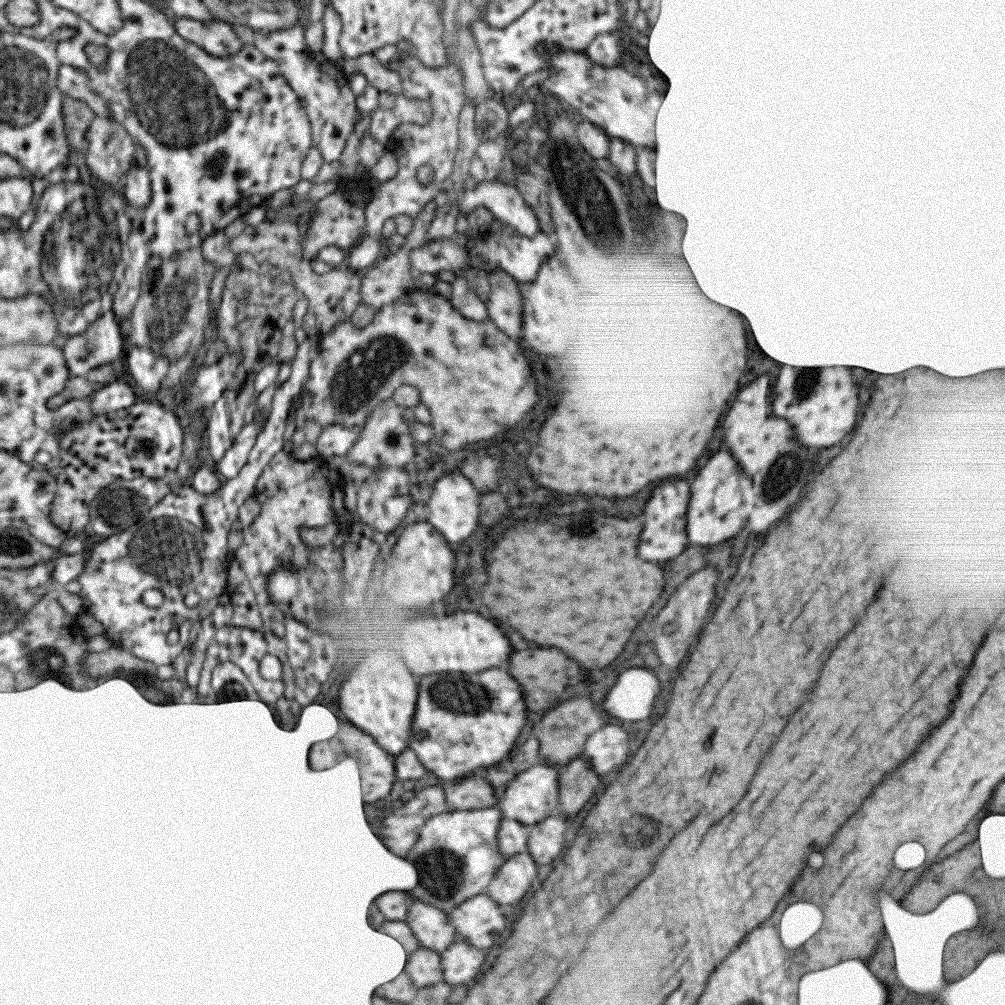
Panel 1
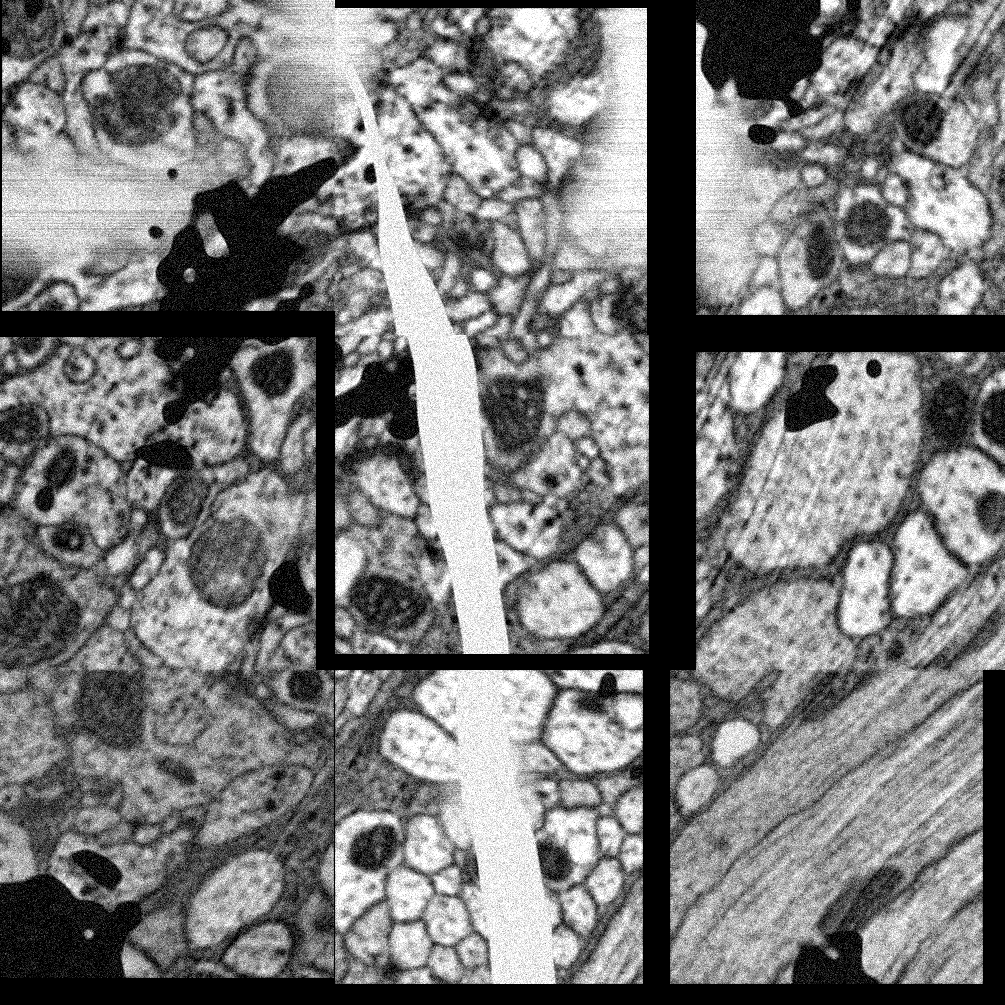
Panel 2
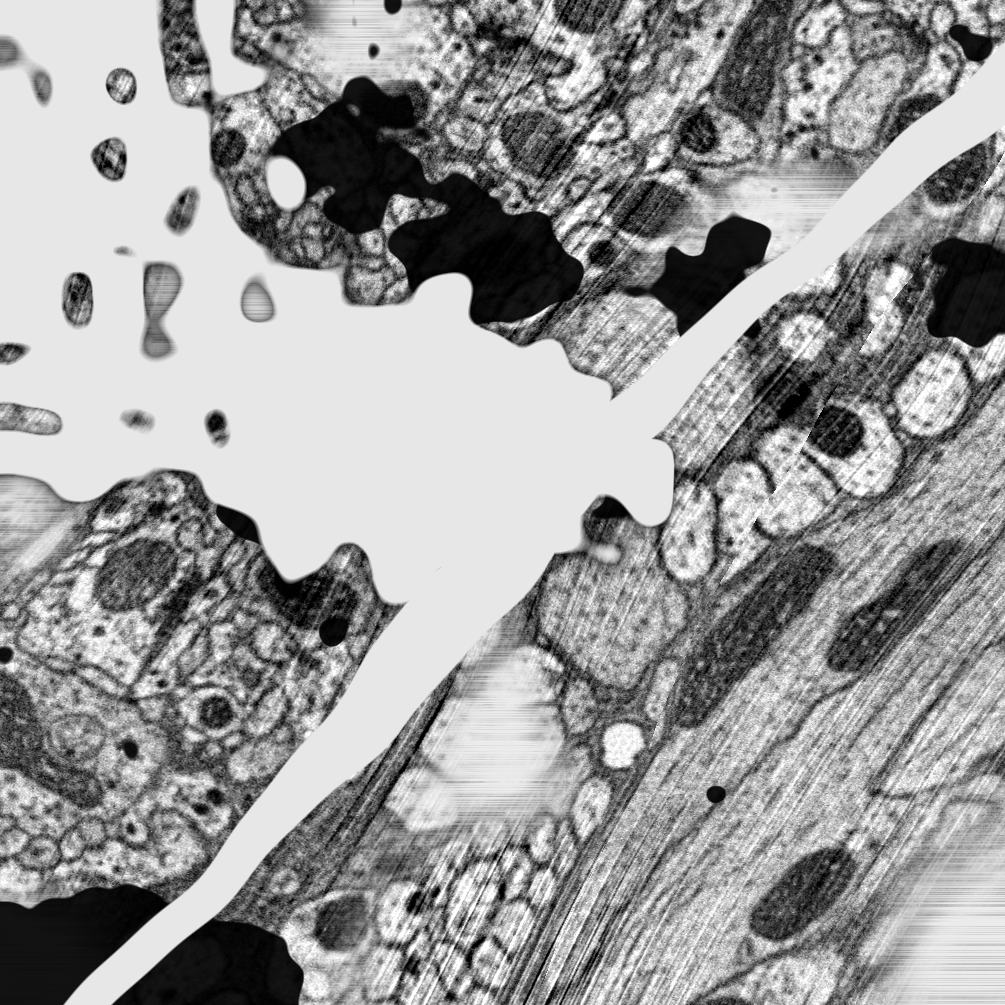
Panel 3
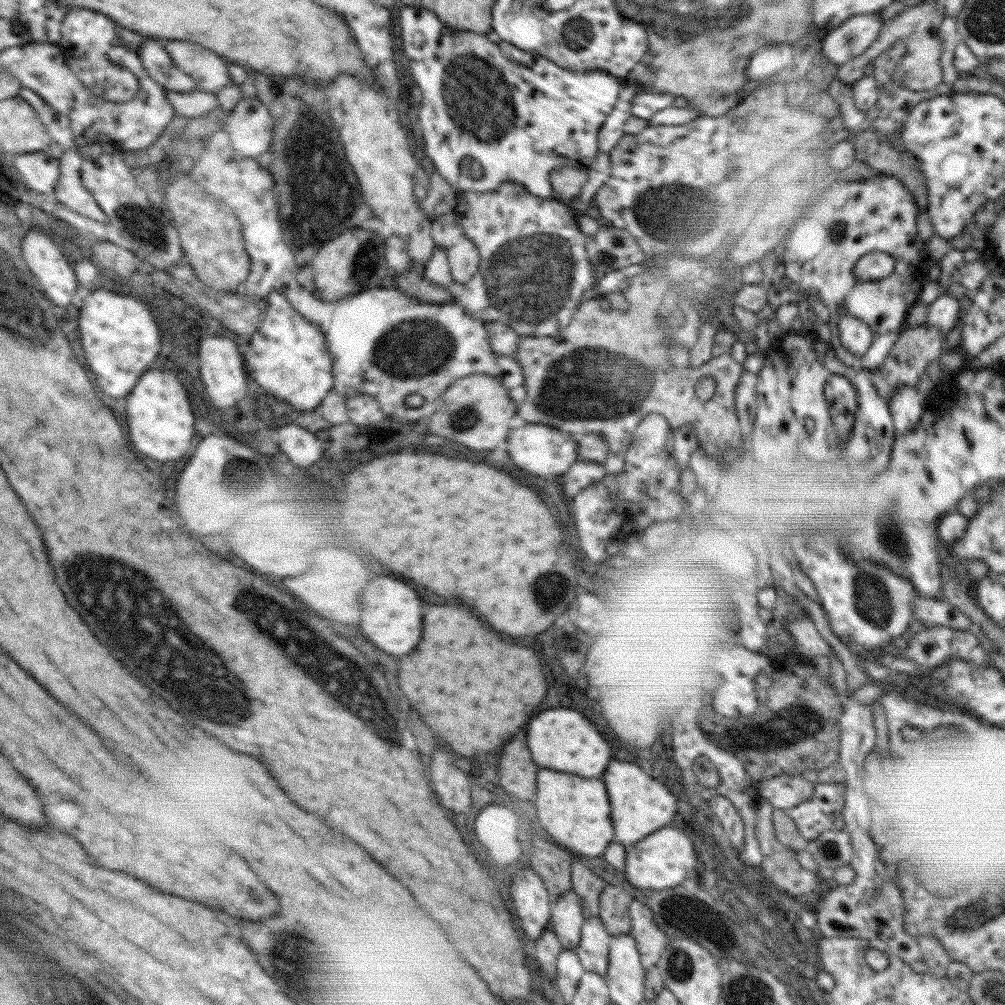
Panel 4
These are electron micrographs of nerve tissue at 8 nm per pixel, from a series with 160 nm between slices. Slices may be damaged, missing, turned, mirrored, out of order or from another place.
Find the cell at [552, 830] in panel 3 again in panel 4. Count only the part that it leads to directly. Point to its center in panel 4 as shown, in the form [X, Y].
[568, 916]

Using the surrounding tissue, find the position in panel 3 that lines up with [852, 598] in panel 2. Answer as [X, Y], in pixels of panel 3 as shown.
[663, 531]

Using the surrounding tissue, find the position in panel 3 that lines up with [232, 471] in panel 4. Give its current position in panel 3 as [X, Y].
[856, 433]

